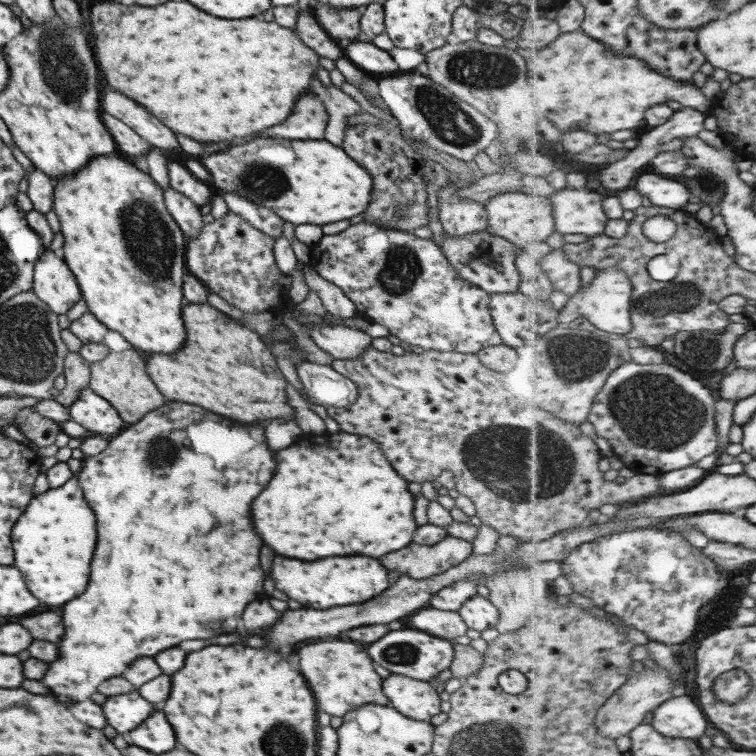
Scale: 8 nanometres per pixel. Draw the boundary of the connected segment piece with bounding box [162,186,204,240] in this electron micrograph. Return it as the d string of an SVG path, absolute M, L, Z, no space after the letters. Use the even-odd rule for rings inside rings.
M171 187L163 188L162 197L165 209L177 223L185 239L192 238L191 234L197 234L204 225L199 208L197 208L186 196L179 194Z

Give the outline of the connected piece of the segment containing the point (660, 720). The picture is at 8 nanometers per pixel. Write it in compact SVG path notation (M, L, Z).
M678 694L654 710L651 723L663 736L697 741L710 724L701 710L688 695Z

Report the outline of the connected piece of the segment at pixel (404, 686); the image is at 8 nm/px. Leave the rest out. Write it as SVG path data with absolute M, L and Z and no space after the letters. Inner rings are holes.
M389 673L381 681L381 689L388 704L407 718L429 721L431 716L440 712L440 697L428 681Z

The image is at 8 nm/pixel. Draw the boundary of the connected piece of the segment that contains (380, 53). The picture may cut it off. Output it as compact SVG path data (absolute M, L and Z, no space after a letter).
M361 38L342 45L343 56L364 74L398 74L397 63L390 53L377 48L369 40Z

